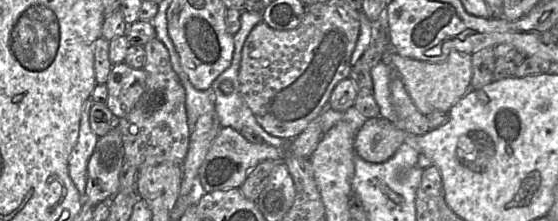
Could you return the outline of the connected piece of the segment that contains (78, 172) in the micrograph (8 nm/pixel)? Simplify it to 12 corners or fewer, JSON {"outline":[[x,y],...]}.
{"outline":[[94,100],[84,103],[79,136],[68,161],[69,176],[83,198],[88,161],[99,138],[89,113]]}

